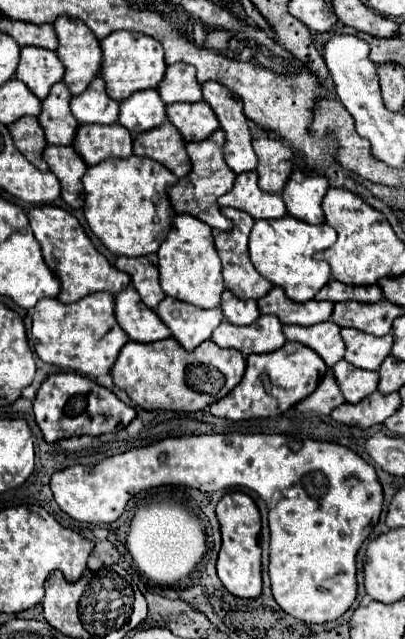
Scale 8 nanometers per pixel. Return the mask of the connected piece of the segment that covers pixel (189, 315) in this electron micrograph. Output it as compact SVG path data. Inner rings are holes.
M165 297L159 303L157 315L169 327L171 335L187 351L193 351L203 341L207 341L213 329L223 321L223 313L219 307L207 311L207 309L199 309L189 303L177 301L173 297Z

